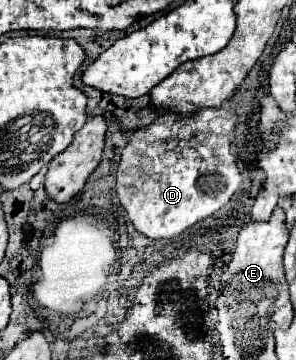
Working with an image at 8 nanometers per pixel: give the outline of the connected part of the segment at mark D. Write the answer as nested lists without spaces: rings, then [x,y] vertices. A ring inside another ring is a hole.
[[[212,108],[212,110],[198,110],[190,118],[180,118],[178,114],[160,114],[150,126],[140,128],[140,130],[136,130],[130,136],[130,142],[122,150],[122,160],[120,160],[118,174],[116,174],[116,200],[126,210],[128,220],[134,224],[134,228],[140,234],[144,234],[148,238],[174,238],[180,232],[184,232],[186,228],[190,228],[192,224],[196,224],[198,220],[212,216],[216,210],[220,210],[232,198],[234,192],[240,190],[242,176],[238,172],[238,166],[236,166],[236,160],[234,160],[234,152],[232,152],[232,146],[234,146],[234,130],[236,130],[236,114],[230,114],[226,108]]]

